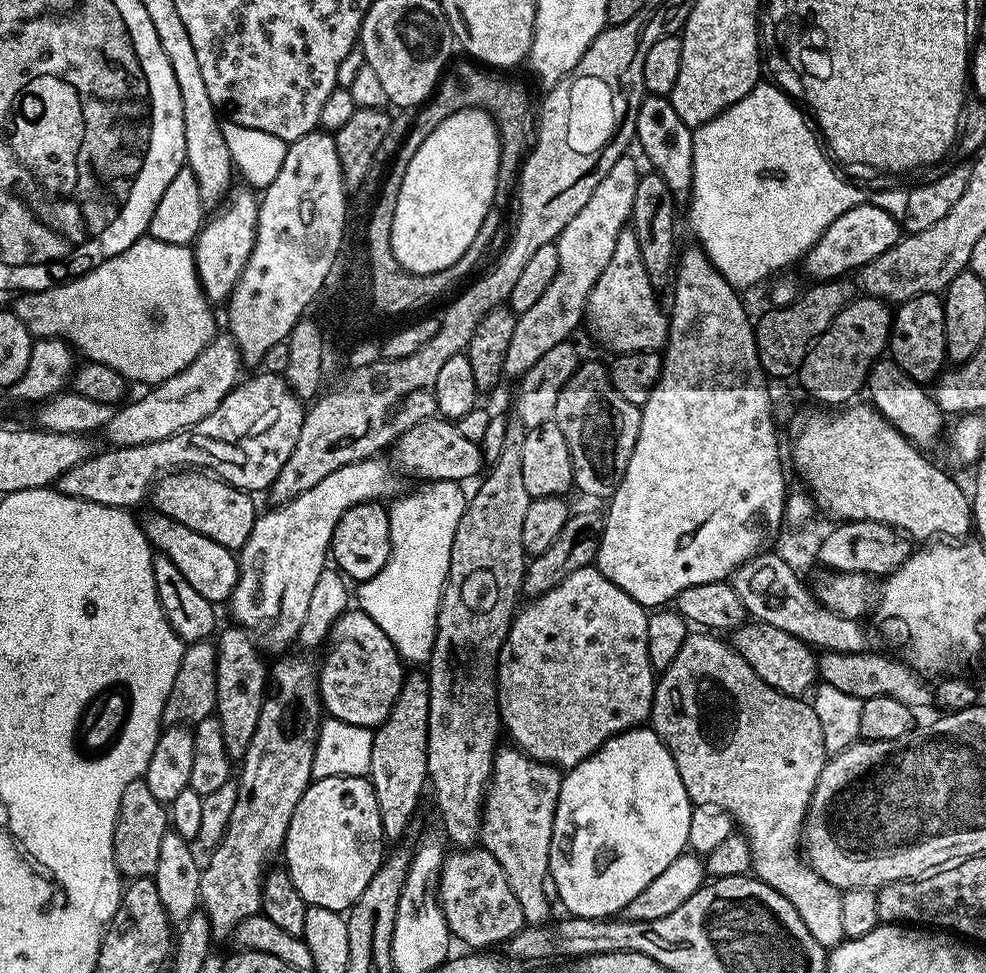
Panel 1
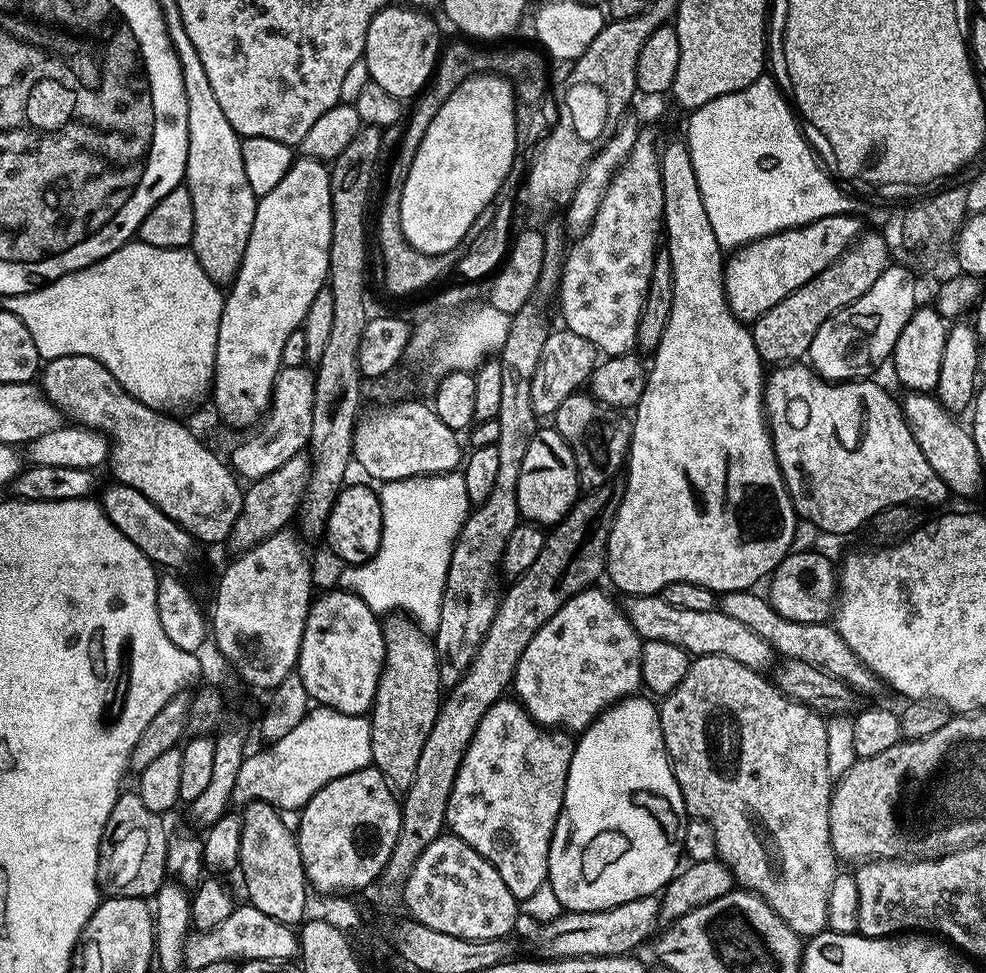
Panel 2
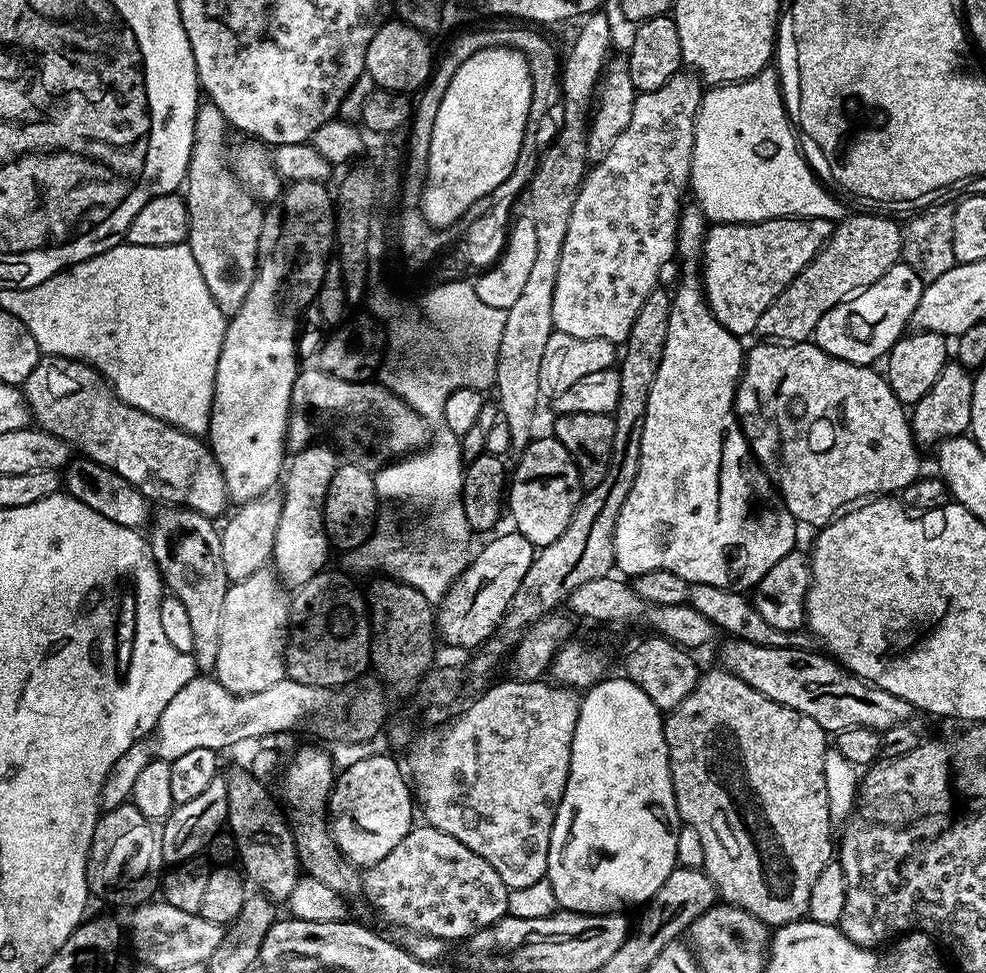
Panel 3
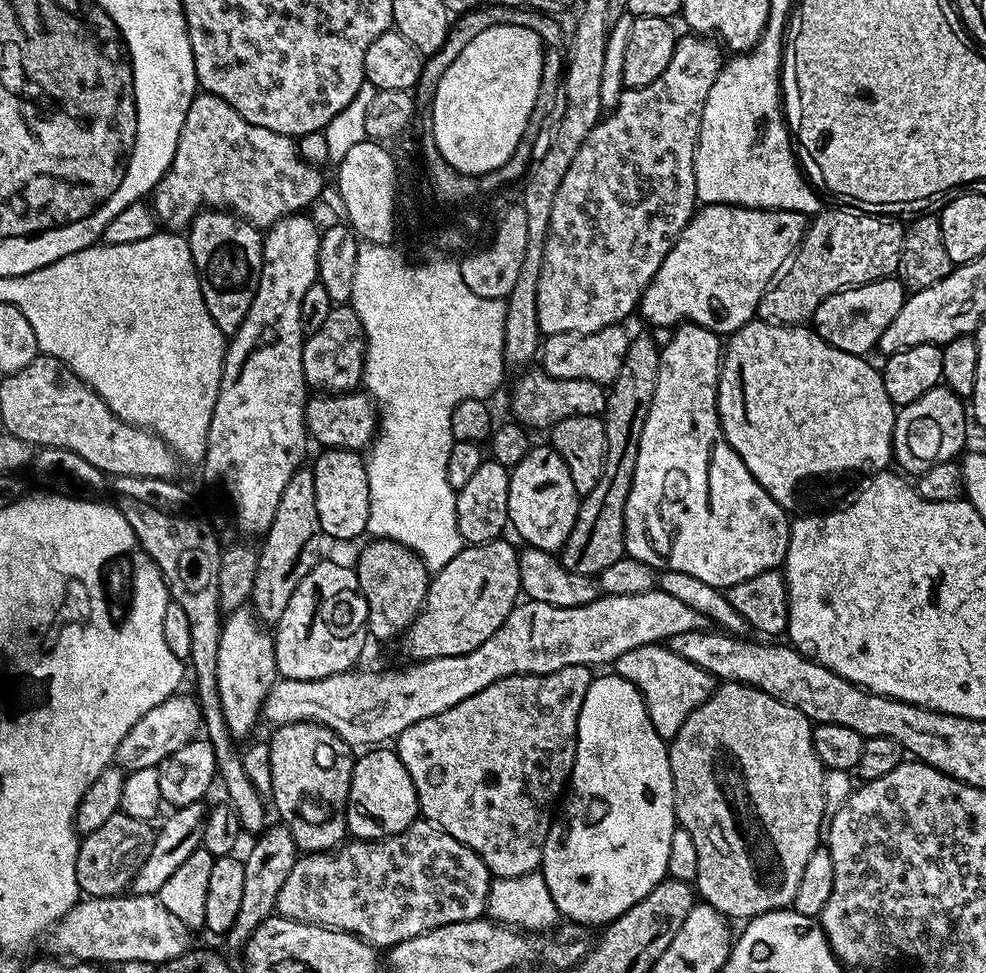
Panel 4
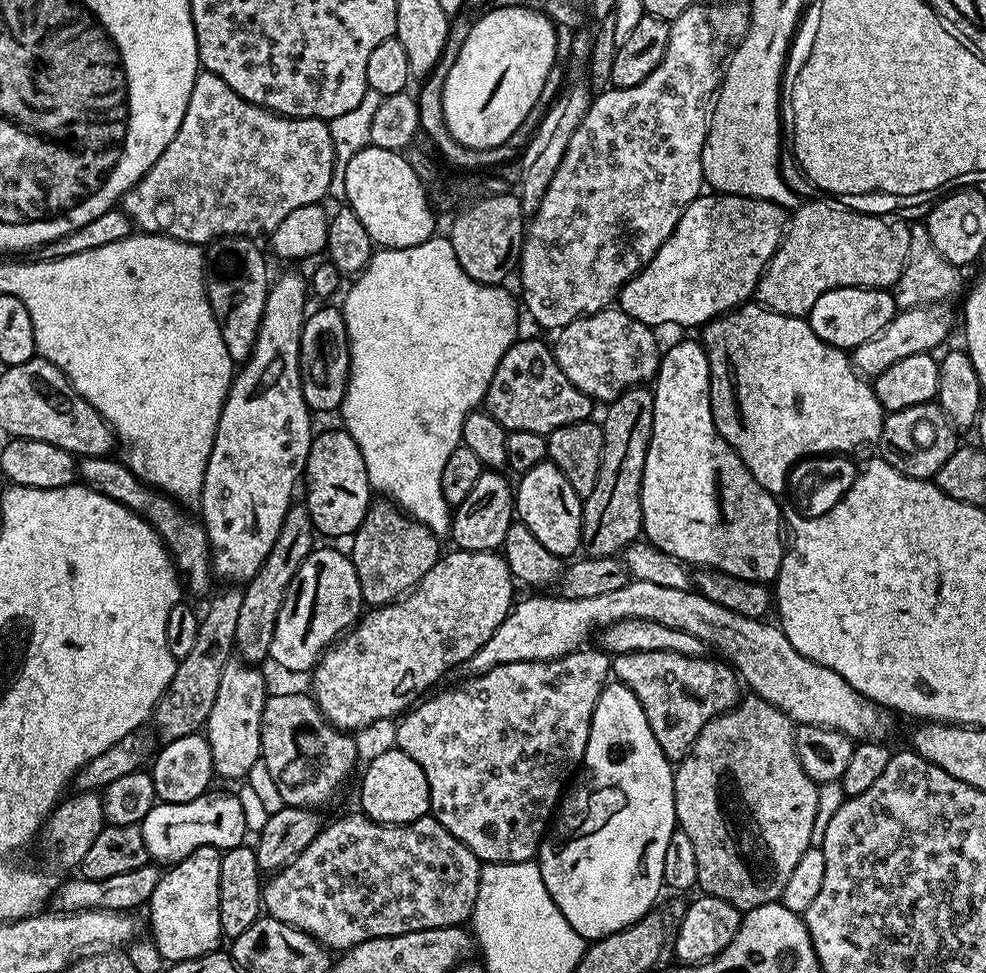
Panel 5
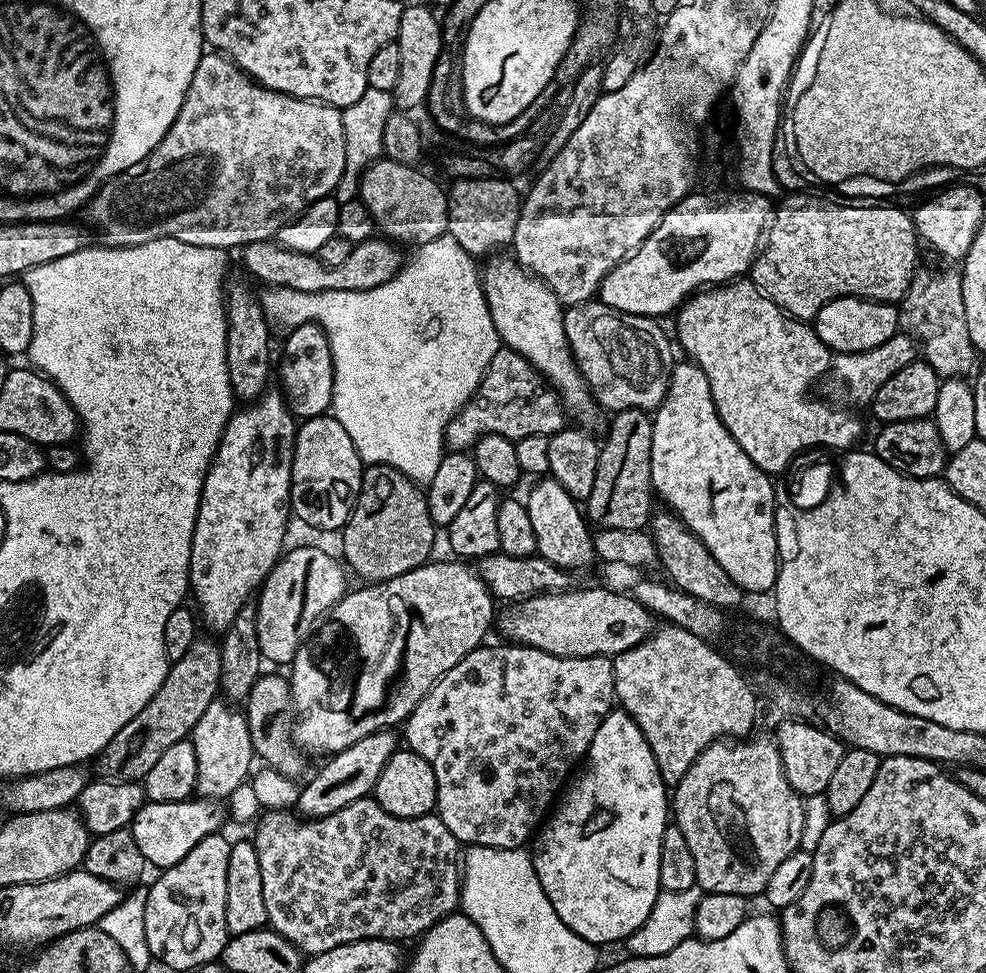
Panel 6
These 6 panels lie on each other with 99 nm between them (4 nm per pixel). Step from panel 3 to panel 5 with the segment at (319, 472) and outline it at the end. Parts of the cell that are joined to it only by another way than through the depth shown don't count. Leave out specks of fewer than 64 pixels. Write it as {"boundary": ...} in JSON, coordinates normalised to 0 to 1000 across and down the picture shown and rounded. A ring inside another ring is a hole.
{"boundary":[[[304,516],[297,517],[286,536],[286,545],[282,545],[282,553],[278,553],[278,565],[270,569],[270,578],[266,578],[262,590],[258,590],[258,594],[245,604],[245,624],[241,627],[241,647],[237,647],[237,656],[238,669],[246,681],[264,684],[267,683],[267,678],[273,677],[274,660],[278,660],[278,639],[282,639],[282,627],[286,627],[286,615],[290,615],[290,606],[298,590],[302,590],[302,582],[306,582],[308,575],[316,568],[318,562],[316,551],[318,552],[318,544],[311,521]]]}

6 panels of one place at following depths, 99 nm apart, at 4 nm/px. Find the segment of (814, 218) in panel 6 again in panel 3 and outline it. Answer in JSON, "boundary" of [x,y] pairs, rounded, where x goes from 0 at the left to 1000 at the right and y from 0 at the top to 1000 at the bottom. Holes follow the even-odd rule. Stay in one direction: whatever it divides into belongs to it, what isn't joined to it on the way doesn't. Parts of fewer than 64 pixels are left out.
{"boundary":[[[897,220],[880,221],[884,222],[861,221],[845,233],[844,244],[838,248],[835,257],[799,291],[797,298],[793,298],[785,310],[781,310],[781,314],[777,314],[777,323],[769,327],[768,346],[779,351],[801,354],[818,350],[827,342],[838,319],[890,290],[890,286],[901,281],[903,273],[911,270],[914,231],[900,226],[905,224]]]}

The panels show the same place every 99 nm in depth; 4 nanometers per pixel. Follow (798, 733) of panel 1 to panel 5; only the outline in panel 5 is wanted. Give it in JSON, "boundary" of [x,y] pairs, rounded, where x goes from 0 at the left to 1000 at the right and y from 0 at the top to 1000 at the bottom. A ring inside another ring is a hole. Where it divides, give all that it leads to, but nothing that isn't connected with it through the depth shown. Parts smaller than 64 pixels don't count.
{"boundary":[[[756,714],[738,732],[724,737],[720,742],[716,742],[716,746],[712,746],[708,758],[702,765],[702,770],[694,776],[693,781],[685,786],[684,820],[686,821],[686,846],[689,854],[694,855],[696,861],[700,861],[700,866],[704,868],[704,878],[708,882],[706,906],[709,916],[719,921],[732,923],[752,935],[788,928],[793,915],[797,915],[805,898],[805,890],[809,890],[809,882],[813,882],[813,878],[817,878],[817,874],[825,871],[826,837],[830,837],[830,807],[822,800],[822,795],[817,795],[817,791],[813,789],[813,783],[809,781],[807,748],[803,740],[797,734],[793,734],[791,728],[787,728],[771,715]]]}

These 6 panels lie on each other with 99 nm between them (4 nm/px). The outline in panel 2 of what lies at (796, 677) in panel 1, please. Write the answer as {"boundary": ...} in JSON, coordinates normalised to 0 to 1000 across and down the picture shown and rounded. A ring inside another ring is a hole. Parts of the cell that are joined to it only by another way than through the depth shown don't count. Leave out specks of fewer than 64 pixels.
{"boundary":[[[634,612],[631,624],[637,638],[649,653],[650,659],[680,660],[697,670],[699,675],[735,674],[744,676],[744,680],[753,680],[753,684],[761,684],[766,691],[774,692],[775,687],[784,686],[785,671],[781,660],[767,652],[761,643],[753,643],[735,629],[720,627],[696,627],[692,623],[680,623],[672,612],[639,613]]]}

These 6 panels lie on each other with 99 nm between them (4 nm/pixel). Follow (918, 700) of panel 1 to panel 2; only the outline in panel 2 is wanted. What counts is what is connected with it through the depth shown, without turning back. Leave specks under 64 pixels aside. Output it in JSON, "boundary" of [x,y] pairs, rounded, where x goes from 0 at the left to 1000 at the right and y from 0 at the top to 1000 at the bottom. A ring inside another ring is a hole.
{"boundary":[[[744,606],[733,609],[728,617],[729,628],[735,629],[747,639],[753,639],[753,643],[761,643],[767,652],[777,656],[784,671],[790,675],[795,678],[817,680],[817,684],[826,684],[842,693],[873,716],[884,715],[895,707],[895,700],[878,686],[874,676],[870,676],[870,672],[866,672],[866,668],[862,668],[862,664],[858,664],[854,652],[850,652],[850,647],[843,640],[801,639],[799,635],[793,635],[784,627],[778,616],[769,609],[767,606]]]}

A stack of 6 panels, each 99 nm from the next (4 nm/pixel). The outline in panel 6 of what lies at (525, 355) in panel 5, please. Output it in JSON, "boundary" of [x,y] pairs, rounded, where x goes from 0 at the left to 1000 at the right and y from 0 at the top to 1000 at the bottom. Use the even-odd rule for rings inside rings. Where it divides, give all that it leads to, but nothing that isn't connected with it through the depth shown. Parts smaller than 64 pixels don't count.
{"boundary":[[[508,356],[501,364],[483,404],[475,410],[465,427],[454,435],[452,456],[458,462],[475,462],[486,448],[509,446],[509,450],[528,452],[533,446],[557,449],[574,438],[574,420],[567,403],[551,384],[519,358]]]}

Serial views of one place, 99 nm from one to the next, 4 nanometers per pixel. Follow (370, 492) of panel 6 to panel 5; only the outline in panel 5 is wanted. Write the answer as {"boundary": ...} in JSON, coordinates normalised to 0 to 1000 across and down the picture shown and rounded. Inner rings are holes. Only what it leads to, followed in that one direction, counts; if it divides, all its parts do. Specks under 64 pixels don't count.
{"boundary":[[[374,517],[369,535],[355,555],[357,581],[363,590],[369,621],[373,623],[402,620],[413,613],[448,575],[447,552],[440,550],[432,540],[403,524],[397,517],[381,517]]]}

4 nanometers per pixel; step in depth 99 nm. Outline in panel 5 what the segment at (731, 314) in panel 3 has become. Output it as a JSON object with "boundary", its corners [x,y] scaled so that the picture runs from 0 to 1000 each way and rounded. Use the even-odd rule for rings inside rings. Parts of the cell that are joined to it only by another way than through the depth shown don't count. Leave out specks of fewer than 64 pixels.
{"boundary":[[[711,199],[692,220],[688,232],[671,249],[667,261],[643,286],[629,295],[627,316],[647,331],[658,335],[665,333],[691,333],[694,337],[706,337],[758,312],[764,307],[771,283],[779,275],[783,262],[791,256],[801,225],[796,211],[760,201],[735,201]]]}

